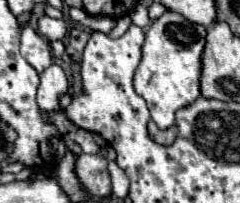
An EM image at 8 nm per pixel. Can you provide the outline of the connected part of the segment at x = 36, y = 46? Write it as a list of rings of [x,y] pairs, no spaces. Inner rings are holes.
[[[24,27],[22,29],[22,45],[20,51],[24,55],[24,59],[38,71],[46,71],[46,67],[51,65],[51,49],[46,39],[42,39],[32,27]]]

